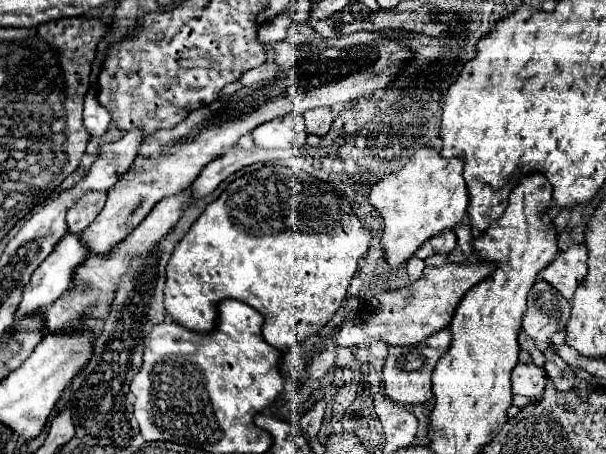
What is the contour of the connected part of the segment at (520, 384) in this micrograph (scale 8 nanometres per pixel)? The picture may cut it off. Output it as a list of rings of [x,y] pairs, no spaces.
[[[516,364],[512,370],[512,394],[526,398],[538,398],[546,384],[544,368],[534,364]]]

